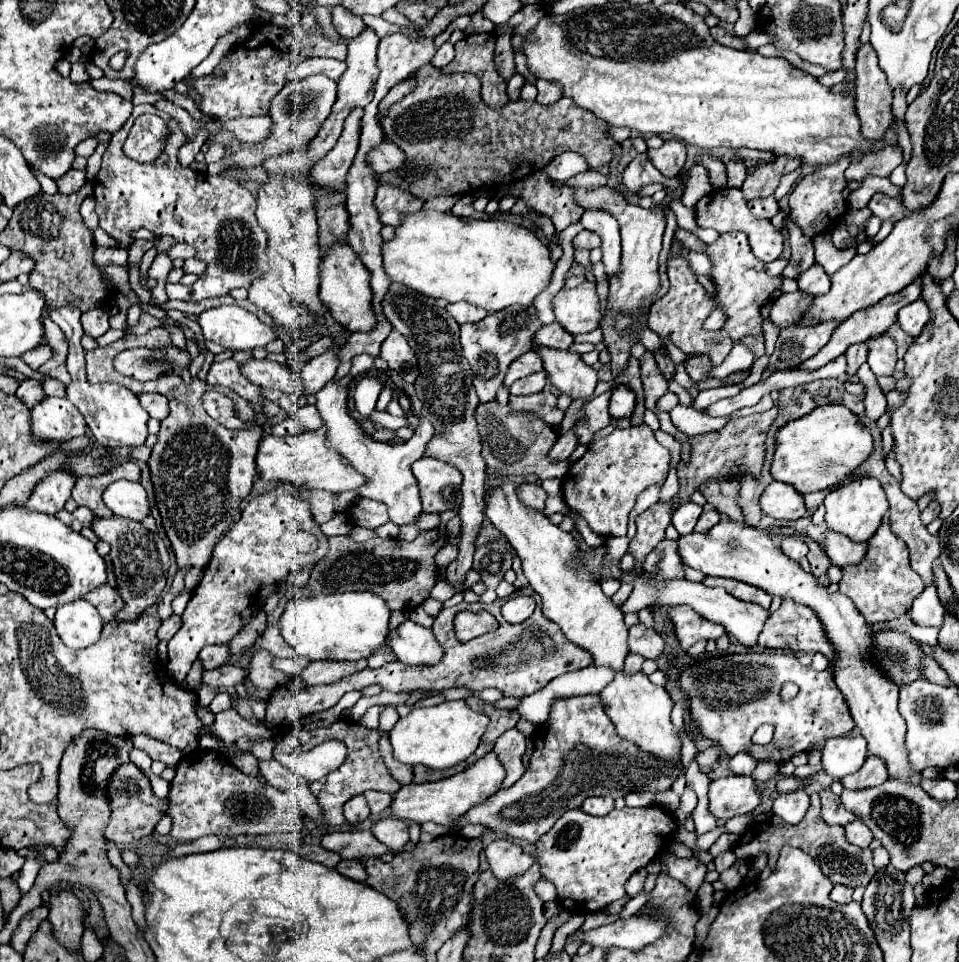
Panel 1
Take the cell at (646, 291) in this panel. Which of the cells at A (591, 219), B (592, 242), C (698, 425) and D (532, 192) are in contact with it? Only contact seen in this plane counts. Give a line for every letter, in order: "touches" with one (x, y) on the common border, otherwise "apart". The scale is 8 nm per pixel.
A: touches (619, 233)
B: apart
C: apart
D: touches (576, 200)

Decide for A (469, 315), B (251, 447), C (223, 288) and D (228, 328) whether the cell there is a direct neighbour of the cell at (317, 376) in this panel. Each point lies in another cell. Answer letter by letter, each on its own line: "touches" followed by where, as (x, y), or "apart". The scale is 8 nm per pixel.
A: apart
B: apart
C: apart
D: apart

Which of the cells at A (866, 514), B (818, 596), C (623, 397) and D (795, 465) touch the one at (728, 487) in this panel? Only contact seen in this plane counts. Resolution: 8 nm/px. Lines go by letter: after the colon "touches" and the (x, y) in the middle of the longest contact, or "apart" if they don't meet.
A: apart
B: touches (740, 522)
C: apart
D: apart

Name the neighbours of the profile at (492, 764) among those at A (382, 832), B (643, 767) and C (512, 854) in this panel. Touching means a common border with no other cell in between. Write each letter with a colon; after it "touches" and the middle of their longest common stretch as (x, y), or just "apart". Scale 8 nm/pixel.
A: touches (401, 819)
B: touches (472, 807)
C: apart

